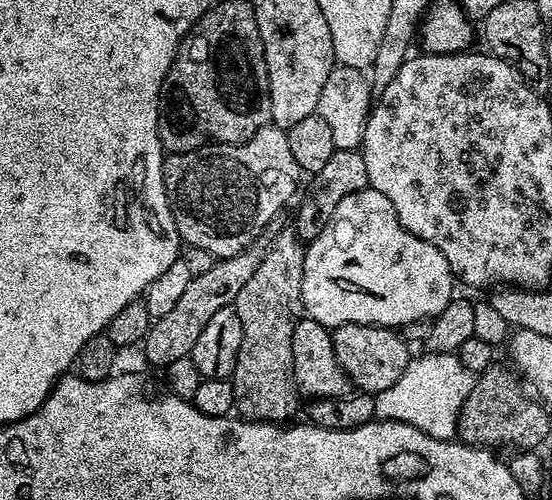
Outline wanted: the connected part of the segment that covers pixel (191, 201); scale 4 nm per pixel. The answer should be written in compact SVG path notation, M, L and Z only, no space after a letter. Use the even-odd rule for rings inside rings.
M270 123L261 131L257 131L257 135L253 135L244 145L206 145L188 153L167 153L163 158L163 182L165 183L165 191L171 204L173 219L177 223L177 231L180 238L187 245L205 247L205 251L209 251L216 259L232 257L245 249L250 249L252 245L256 244L260 240L259 236L266 231L267 224L290 203L291 196L298 191L299 177L301 178L301 171L297 167L297 159L293 159L293 150L289 147L289 139L286 132Z

